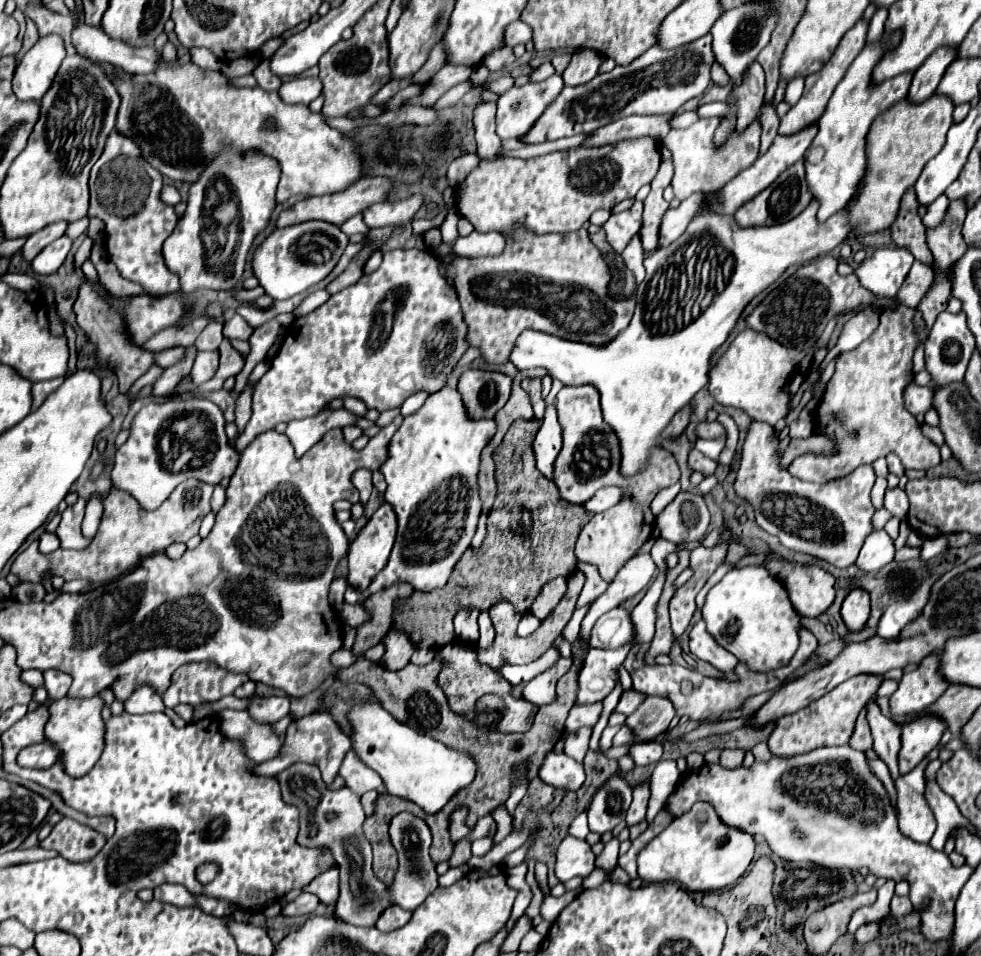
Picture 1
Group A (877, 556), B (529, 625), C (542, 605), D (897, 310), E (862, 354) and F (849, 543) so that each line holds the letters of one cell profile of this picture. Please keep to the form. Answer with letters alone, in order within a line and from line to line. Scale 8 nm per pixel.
A
B
C
D E
F

